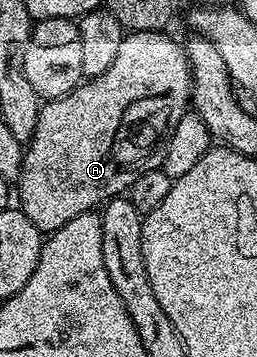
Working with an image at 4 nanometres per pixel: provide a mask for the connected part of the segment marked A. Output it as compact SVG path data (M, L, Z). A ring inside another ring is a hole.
M163 31L124 34L121 49L113 65L86 81L60 99L46 100L40 106L37 129L23 153L23 168L17 184L17 203L37 225L41 233L61 229L73 217L95 211L112 197L130 192L139 177L163 166L167 142L171 140L177 121L188 114L191 97L191 63L182 42L170 39Z

